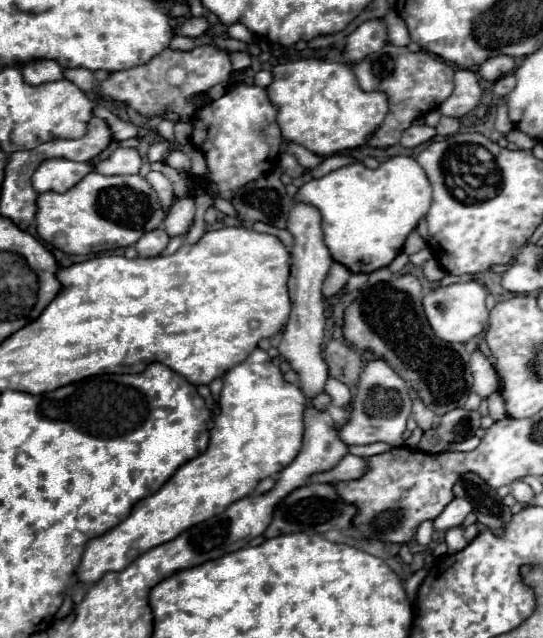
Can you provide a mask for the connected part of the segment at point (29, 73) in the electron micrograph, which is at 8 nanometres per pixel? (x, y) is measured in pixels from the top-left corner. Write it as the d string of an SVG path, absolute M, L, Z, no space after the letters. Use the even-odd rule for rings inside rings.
M31 60L23 66L25 82L29 84L45 84L63 78L63 68L55 60Z

